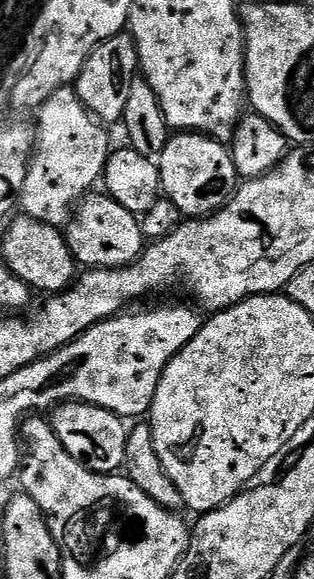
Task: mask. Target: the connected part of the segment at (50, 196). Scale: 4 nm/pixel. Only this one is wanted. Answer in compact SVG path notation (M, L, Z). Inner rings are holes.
M72 87L53 93L51 99L40 106L38 116L40 116L40 125L38 124L36 129L36 147L32 154L32 163L28 166L26 187L20 196L19 208L27 216L47 225L64 227L69 224L81 198L91 194L95 190L92 188L103 178L110 154L108 133L104 130L107 128L97 121L92 112L80 102L80 96Z

